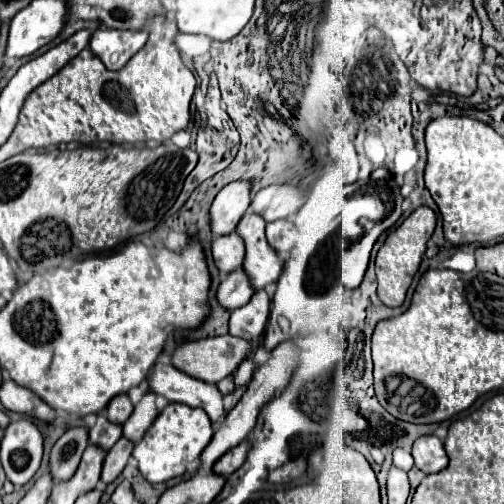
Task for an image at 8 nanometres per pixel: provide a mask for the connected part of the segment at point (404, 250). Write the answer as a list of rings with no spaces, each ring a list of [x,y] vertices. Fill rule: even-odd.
[[[419,206],[417,210],[411,212],[409,218],[405,218],[405,222],[399,228],[395,228],[393,232],[387,234],[387,238],[375,258],[375,272],[377,272],[377,282],[379,282],[377,296],[385,306],[395,308],[395,306],[403,304],[407,288],[421,264],[423,254],[425,254],[425,244],[435,230],[435,222],[437,222],[435,212],[429,206]]]

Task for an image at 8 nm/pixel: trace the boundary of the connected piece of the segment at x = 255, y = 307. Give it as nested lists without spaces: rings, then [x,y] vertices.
[[[265,290],[255,292],[245,306],[231,312],[229,334],[243,340],[257,340],[265,332],[269,320],[269,304],[271,298]]]

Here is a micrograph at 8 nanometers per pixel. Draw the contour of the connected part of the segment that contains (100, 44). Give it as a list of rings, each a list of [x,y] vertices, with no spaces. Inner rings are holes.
[[[97,30],[91,36],[91,50],[109,70],[121,70],[147,42],[147,30]]]

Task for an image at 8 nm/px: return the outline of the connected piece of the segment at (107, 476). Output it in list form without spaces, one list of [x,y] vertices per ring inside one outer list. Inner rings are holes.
[[[121,438],[109,452],[107,452],[107,458],[105,458],[105,464],[103,464],[103,482],[105,484],[111,484],[121,472],[123,468],[127,466],[127,460],[133,452],[133,442],[127,440],[127,438]]]

